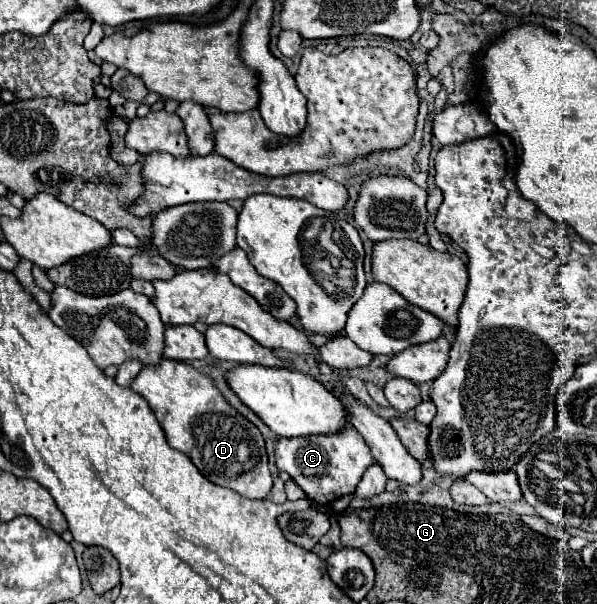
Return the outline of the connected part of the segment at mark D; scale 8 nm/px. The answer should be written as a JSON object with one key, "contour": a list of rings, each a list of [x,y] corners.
{"contour":[[[164,358],[160,362],[160,366],[142,368],[142,372],[134,378],[130,388],[134,392],[138,392],[148,402],[148,406],[152,408],[156,420],[164,428],[168,444],[172,448],[184,452],[194,462],[194,466],[210,482],[214,482],[218,486],[232,488],[240,496],[252,498],[252,500],[254,498],[262,500],[262,498],[266,498],[270,494],[270,490],[272,490],[272,474],[268,470],[268,454],[266,454],[266,442],[264,442],[262,432],[226,402],[226,398],[214,386],[214,382],[212,382],[212,378],[208,374],[198,372],[196,368],[192,368],[186,362],[174,362],[174,360]]]}

